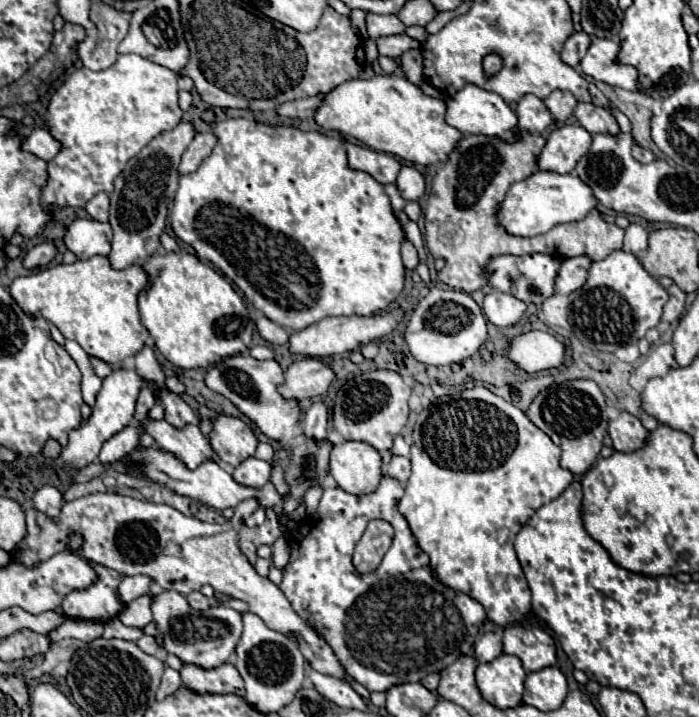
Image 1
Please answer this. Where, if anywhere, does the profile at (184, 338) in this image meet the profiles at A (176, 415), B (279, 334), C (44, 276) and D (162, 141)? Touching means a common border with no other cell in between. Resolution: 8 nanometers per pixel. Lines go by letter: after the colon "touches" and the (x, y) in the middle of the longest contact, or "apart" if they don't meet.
A: apart
B: touches (255, 325)
C: touches (138, 305)
D: touches (151, 256)

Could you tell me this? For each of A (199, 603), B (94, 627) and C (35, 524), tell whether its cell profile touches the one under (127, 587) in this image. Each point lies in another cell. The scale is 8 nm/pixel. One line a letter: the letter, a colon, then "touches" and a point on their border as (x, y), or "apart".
A: apart
B: apart
C: touches (140, 574)

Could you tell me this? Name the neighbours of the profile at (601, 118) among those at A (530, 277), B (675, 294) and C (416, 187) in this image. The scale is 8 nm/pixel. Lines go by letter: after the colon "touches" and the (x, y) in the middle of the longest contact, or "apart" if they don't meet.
A: apart
B: apart
C: apart

